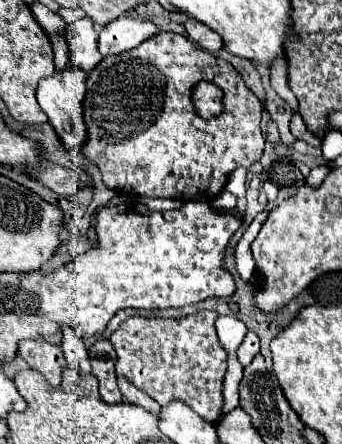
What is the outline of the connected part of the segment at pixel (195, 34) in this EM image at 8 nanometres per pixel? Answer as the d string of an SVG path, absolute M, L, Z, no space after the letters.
M188 20L184 24L184 30L186 30L188 38L192 42L196 42L202 50L206 50L210 54L216 54L218 50L222 50L222 38L218 38L218 34L214 34L214 30L210 30L208 26L202 26L200 22Z

